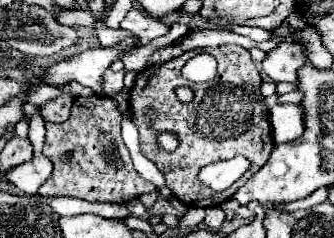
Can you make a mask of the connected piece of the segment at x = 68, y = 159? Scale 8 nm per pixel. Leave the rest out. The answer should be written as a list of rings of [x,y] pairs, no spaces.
[[[105,95],[77,97],[71,107],[71,117],[63,123],[45,123],[47,137],[43,155],[53,163],[49,179],[39,187],[41,195],[73,195],[87,201],[127,203],[143,193],[153,193],[157,187],[145,181],[133,167],[129,151],[121,139],[119,105]]]

